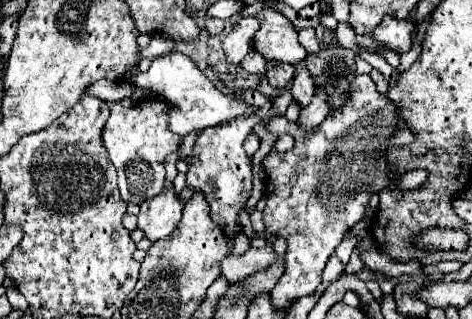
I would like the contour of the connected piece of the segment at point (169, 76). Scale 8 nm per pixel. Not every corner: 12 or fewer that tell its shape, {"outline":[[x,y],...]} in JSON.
{"outline":[[169,52],[131,78],[177,108],[179,136],[241,114],[189,56]]}

